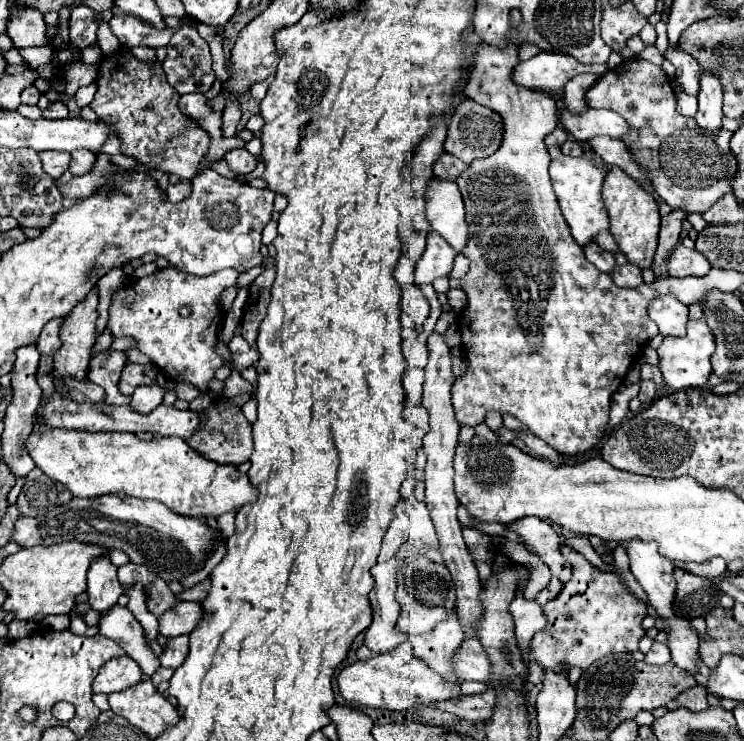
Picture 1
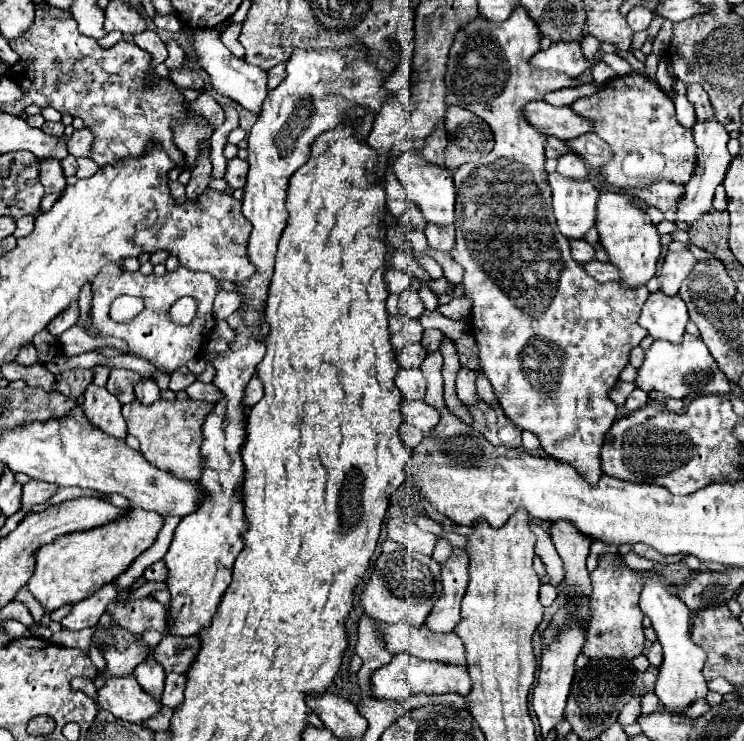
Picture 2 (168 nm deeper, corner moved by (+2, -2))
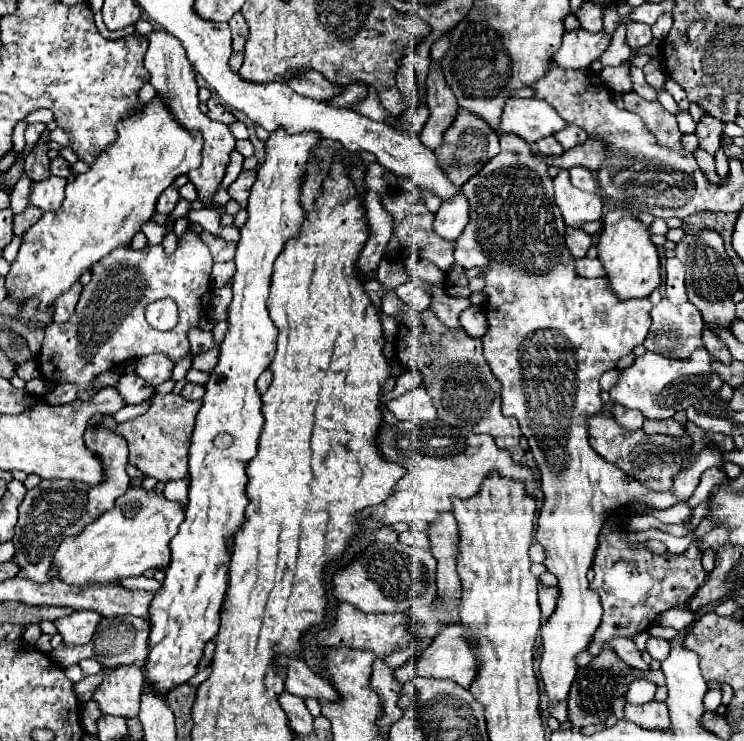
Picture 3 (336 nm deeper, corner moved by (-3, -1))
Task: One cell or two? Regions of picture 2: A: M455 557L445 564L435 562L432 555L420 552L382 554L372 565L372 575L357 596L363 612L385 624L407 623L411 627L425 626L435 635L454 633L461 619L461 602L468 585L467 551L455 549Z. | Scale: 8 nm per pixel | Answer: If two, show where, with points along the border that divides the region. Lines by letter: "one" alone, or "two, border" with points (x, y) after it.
A: two, border (441, 565), (441, 594), (433, 603), (432, 610), (425, 618), (425, 625)

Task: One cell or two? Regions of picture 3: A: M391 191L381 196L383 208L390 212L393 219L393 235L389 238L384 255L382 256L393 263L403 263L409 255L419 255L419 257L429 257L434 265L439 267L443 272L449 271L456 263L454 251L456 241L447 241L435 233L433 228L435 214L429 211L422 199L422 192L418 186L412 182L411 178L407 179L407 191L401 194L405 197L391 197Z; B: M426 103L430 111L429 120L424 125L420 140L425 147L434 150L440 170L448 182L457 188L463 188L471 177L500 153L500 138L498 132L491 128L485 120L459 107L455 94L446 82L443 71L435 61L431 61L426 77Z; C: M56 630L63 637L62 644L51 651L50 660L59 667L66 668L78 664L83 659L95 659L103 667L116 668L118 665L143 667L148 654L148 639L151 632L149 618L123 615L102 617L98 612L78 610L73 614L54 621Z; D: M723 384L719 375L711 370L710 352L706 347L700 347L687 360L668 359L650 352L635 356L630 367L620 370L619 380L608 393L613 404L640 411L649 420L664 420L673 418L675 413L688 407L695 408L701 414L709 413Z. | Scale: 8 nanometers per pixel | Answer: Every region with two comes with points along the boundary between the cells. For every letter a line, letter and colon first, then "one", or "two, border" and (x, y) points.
A: one
B: two, border (460, 108), (455, 118), (442, 132), (442, 140), (433, 149)
C: two, border (102, 617), (98, 621), (92, 636), (85, 644), (74, 646), (62, 644)
D: one

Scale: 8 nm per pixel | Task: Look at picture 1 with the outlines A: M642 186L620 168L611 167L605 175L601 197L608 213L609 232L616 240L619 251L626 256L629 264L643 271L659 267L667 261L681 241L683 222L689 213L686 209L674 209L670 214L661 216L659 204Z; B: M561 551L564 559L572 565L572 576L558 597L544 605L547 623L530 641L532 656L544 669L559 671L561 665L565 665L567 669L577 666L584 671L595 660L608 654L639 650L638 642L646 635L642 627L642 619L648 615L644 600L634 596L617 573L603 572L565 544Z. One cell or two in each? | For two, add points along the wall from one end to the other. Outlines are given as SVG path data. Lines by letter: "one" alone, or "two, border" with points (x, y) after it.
A: two, border (661, 216), (657, 246), (652, 259), (653, 267)
B: one

